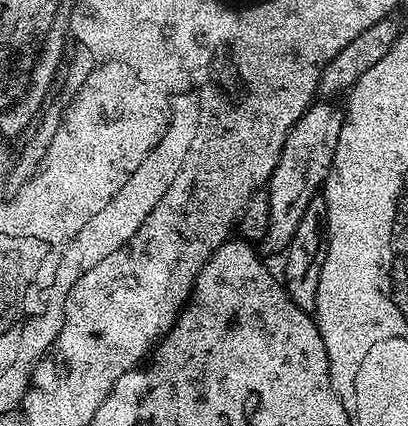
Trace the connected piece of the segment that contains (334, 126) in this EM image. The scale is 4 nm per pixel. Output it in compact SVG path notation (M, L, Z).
M316 100L286 131L282 152L276 156L276 167L270 171L266 182L266 193L270 200L270 224L267 234L262 239L263 245L280 251L287 247L294 236L298 220L302 220L309 198L313 197L314 192L319 191L328 179L336 151L336 141L342 133L343 123L343 105L332 100Z

